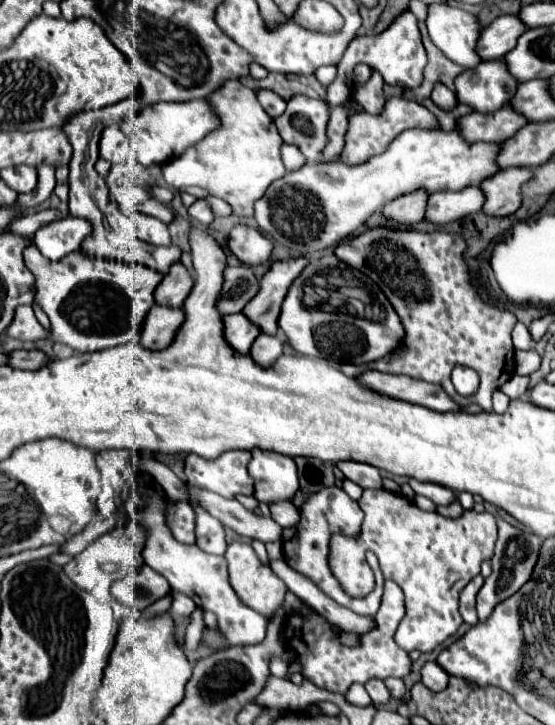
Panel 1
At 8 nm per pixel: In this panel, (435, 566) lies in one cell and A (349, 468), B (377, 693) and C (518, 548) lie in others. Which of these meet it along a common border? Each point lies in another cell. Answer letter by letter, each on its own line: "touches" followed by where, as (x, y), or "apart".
A: touches (372, 488)
B: apart
C: touches (496, 538)

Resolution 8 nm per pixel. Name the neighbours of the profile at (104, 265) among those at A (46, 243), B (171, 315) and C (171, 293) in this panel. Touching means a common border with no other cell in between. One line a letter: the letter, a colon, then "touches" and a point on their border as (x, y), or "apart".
A: touches (52, 260)
B: touches (145, 316)
C: touches (155, 288)

